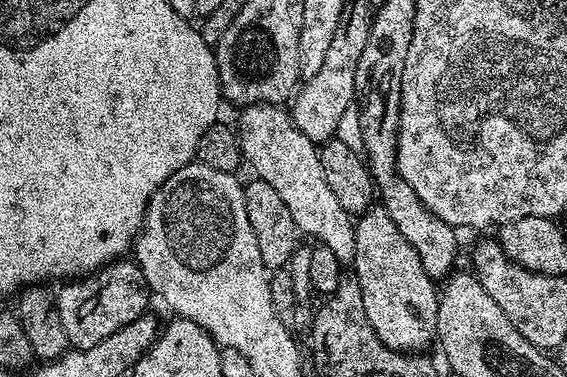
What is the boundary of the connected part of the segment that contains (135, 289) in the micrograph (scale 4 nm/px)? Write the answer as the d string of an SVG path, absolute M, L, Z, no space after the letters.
M131 259L112 261L110 265L96 269L78 279L68 280L57 289L57 304L61 315L61 327L65 327L67 344L73 349L97 347L101 339L109 339L121 327L133 323L142 313L148 312L149 290L143 272Z

